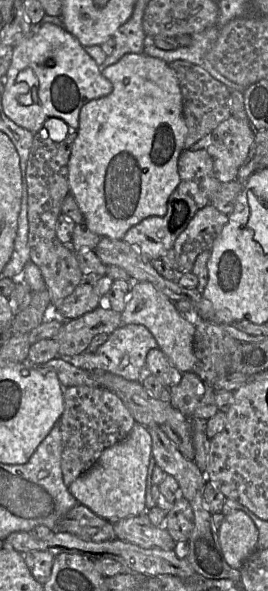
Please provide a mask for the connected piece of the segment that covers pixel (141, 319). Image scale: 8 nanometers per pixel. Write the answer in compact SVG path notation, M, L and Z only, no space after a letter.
M141 281L133 286L121 312L121 324L145 326L157 341L158 348L181 373L192 372L195 364L193 353L195 328L179 313L175 303L166 294L158 291L152 283Z

